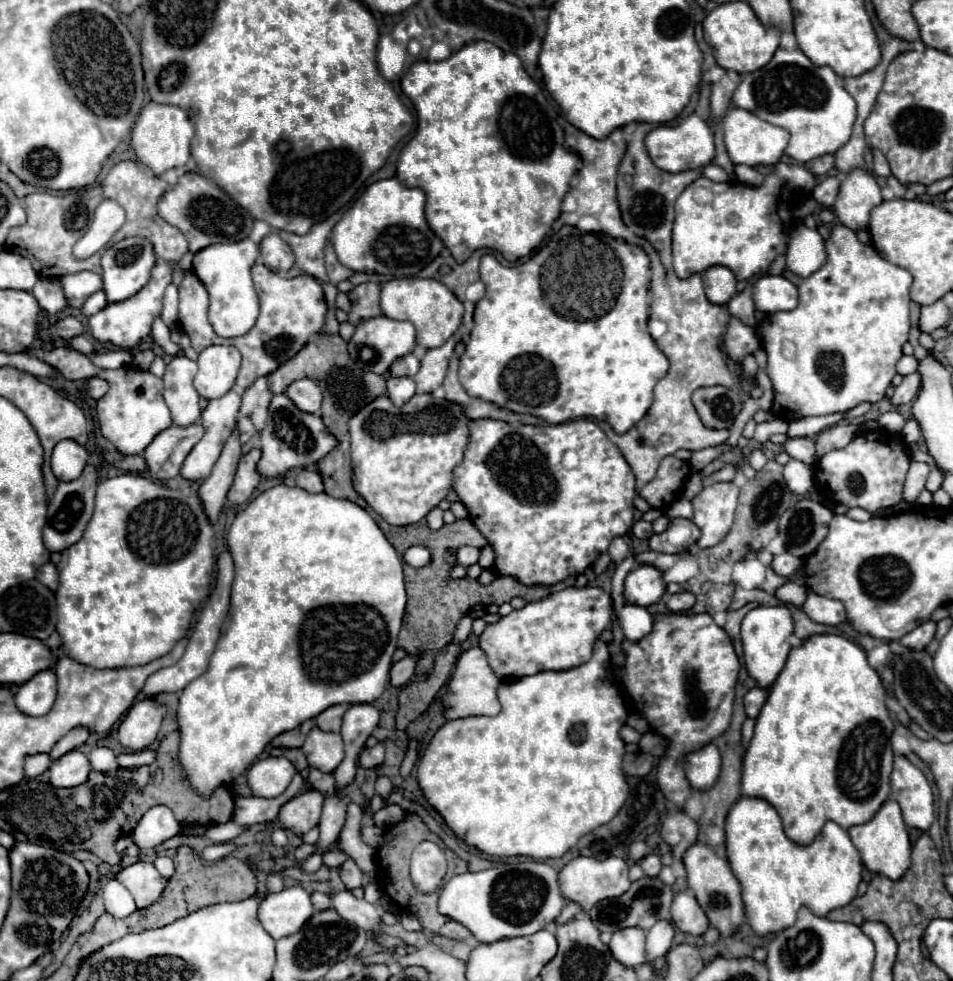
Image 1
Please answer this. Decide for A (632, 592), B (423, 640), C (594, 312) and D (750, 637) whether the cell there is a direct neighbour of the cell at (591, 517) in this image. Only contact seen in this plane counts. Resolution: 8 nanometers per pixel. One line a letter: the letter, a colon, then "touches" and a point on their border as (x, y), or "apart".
A: apart
B: touches (536, 584)
C: touches (568, 420)
D: apart

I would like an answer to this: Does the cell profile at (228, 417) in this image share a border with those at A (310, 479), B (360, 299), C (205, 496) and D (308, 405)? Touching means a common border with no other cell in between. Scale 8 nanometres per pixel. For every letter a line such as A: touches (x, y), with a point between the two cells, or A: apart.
A: apart
B: apart
C: touches (218, 458)
D: apart

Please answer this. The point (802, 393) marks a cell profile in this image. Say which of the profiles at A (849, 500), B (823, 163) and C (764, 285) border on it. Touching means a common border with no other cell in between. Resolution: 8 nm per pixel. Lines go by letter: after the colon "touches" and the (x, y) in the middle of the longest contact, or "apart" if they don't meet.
A: apart
B: apart
C: touches (798, 297)

